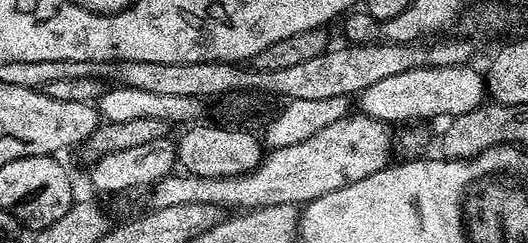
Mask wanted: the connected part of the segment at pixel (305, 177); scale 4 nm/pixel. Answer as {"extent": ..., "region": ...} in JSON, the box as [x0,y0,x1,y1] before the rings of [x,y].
{"extent":[152,116,395,210],"region":[[[344,116],[339,122],[331,122],[319,134],[311,134],[307,142],[295,142],[295,146],[272,149],[262,159],[261,164],[255,170],[251,170],[242,176],[231,178],[199,178],[188,174],[170,174],[164,176],[159,183],[152,185],[153,192],[152,207],[163,208],[165,206],[187,206],[188,204],[210,204],[222,210],[252,210],[263,206],[287,206],[296,204],[304,206],[311,203],[315,198],[323,194],[331,194],[348,184],[359,182],[379,170],[383,170],[390,163],[389,147],[395,144],[395,140],[389,137],[390,125],[382,120],[376,120],[370,116]]]}

